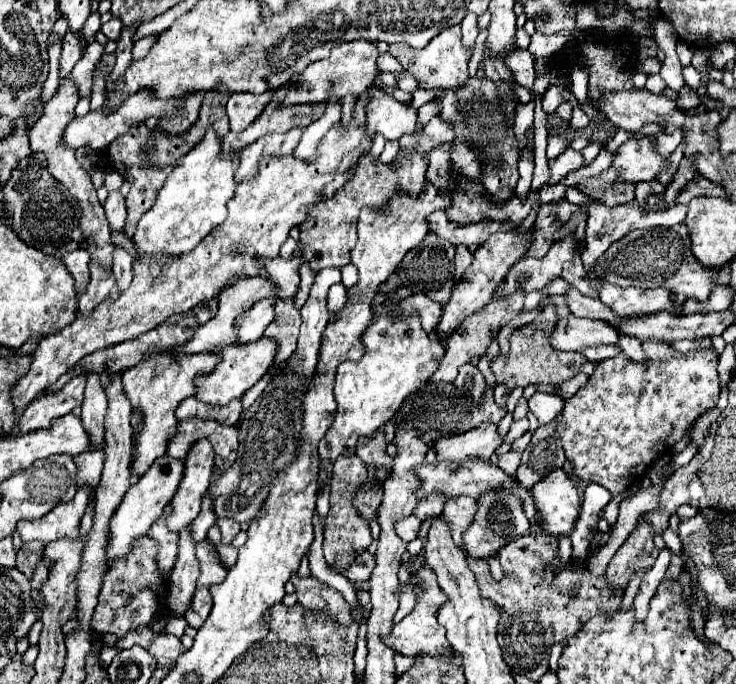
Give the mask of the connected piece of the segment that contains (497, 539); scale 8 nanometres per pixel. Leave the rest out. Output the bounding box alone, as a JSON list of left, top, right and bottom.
[464,492,530,560]

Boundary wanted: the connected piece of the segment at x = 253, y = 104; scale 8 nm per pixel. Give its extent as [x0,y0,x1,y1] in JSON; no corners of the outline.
[226,92,274,132]

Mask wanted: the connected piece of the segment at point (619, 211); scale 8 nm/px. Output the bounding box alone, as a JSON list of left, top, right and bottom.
[565,188,686,270]

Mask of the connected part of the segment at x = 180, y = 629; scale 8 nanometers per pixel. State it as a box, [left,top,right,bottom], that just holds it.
[164,618,188,638]

